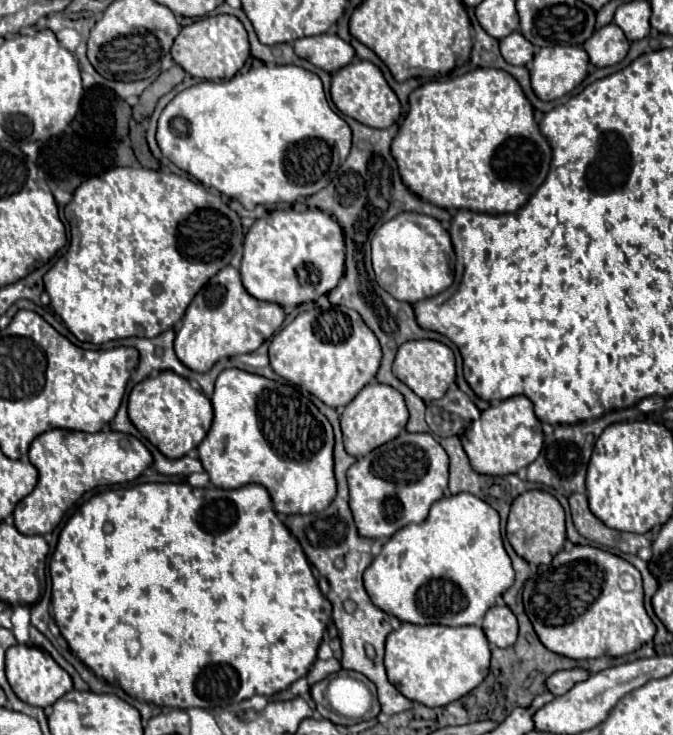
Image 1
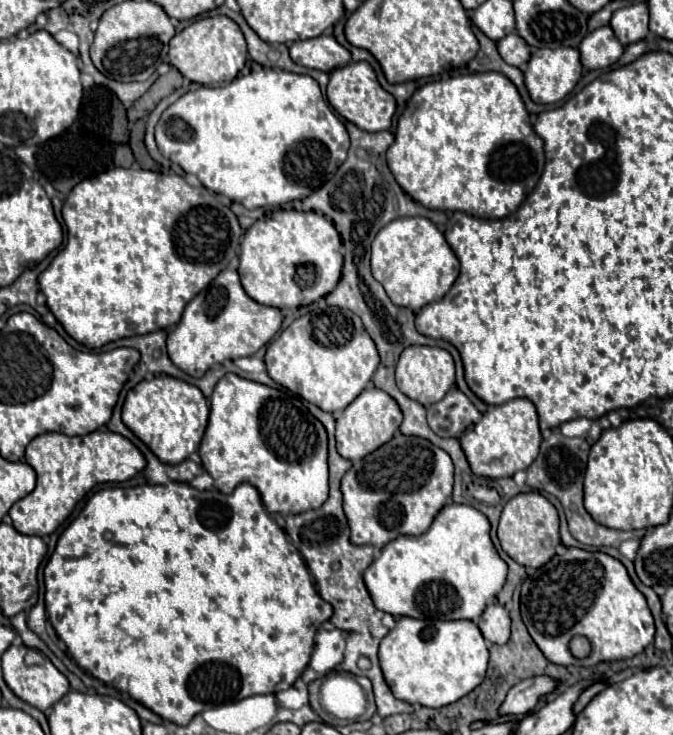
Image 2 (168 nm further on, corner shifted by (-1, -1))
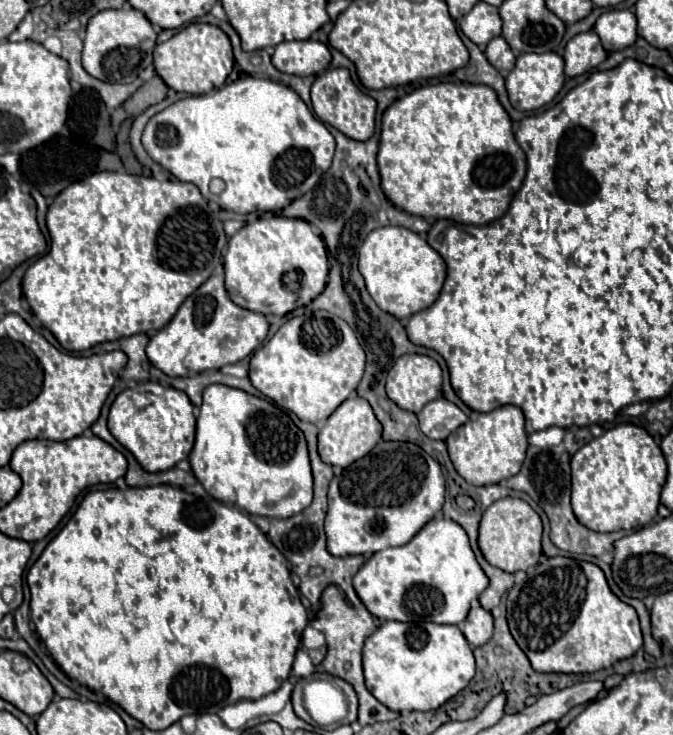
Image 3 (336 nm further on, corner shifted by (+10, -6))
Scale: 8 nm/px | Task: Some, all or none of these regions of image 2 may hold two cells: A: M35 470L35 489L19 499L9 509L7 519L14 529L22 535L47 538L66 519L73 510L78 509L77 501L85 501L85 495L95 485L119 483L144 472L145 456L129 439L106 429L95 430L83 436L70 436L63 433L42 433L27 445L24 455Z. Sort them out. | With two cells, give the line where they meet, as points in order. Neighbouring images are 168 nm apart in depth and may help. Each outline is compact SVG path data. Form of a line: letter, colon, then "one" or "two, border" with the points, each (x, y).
A: one

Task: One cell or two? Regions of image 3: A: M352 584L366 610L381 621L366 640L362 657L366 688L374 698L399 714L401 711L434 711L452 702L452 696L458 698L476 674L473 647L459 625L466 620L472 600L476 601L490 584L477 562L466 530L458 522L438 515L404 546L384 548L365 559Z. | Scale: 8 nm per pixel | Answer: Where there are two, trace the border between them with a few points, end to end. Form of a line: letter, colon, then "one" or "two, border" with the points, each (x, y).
A: two, border (381, 621), (385, 619), (406, 622), (434, 621), (436, 623), (458, 625)

